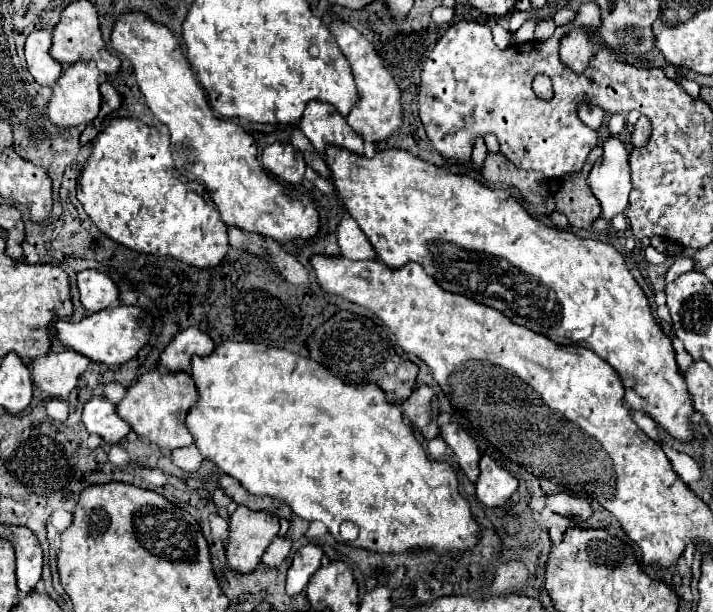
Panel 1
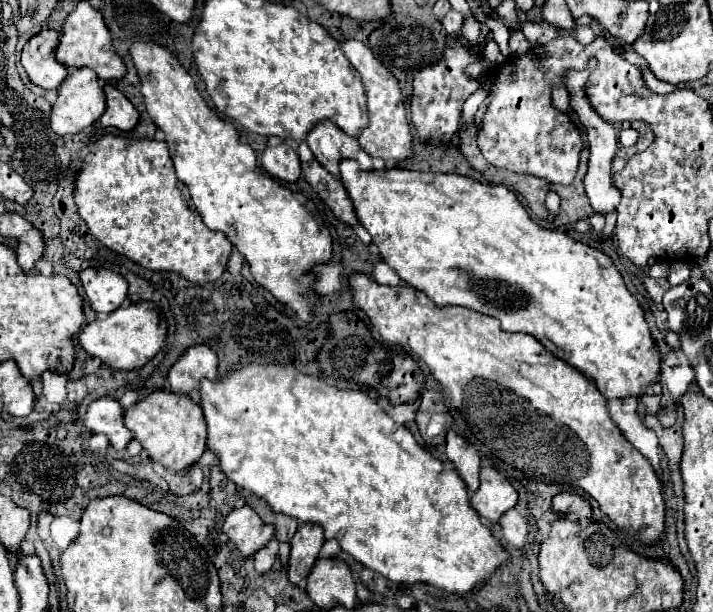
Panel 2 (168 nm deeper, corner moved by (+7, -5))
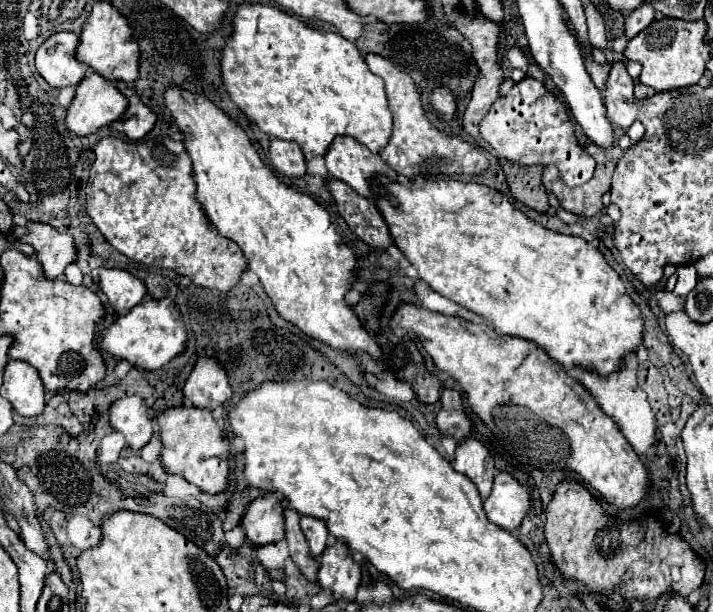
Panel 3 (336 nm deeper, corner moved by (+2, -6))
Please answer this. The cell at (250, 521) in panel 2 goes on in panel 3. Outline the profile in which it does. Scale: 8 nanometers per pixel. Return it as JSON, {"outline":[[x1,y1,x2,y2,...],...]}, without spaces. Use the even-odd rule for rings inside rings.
{"outline":[[265,494,251,502,241,524,247,540,255,546,279,542,285,538,285,518,281,506,283,494]]}

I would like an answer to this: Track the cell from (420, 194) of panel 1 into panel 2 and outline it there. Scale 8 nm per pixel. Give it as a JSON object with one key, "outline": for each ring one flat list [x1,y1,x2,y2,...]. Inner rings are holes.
{"outline":[[348,159,348,161,340,161,340,181,344,185,344,189,348,191,348,197,354,203,354,213,358,217,358,223,372,235,372,243,376,245,382,261,386,261,398,275,402,281,406,281,408,285,412,285,414,289,424,291,436,305,460,305,460,307,468,307,474,311,480,311,484,315,496,317,502,321,502,329,510,331,510,333,528,333,532,337,536,337,550,353,554,353,556,357,568,361,570,365,574,365,576,369,580,369,584,375,592,377,592,381,598,385,600,393,606,399,624,399,624,397,636,397,640,399,644,395,644,389,658,383,660,381,660,365,662,365,662,355,658,351,656,341,652,339,646,319,644,319,644,311,640,307,640,303,632,297,632,293,626,289,624,279,620,275,620,271,614,267,612,259,590,247,584,245,580,241,574,241,572,237,568,237,562,231,552,231,552,229,542,229,540,225,536,225,526,209,522,207,522,203,516,199,516,195,504,187,504,185,484,185,476,179,468,179,462,175,448,175,448,173,420,173,420,171,408,171,408,169,384,169,384,171,362,171,358,167,356,161]]}

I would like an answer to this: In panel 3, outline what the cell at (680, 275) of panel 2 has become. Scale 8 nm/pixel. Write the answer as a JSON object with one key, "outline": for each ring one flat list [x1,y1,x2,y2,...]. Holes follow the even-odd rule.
{"outline":[[683,264,683,266,679,266,677,268,677,286,675,286,675,294,677,296,681,296,681,298,685,298,691,290,693,290,693,286,695,286,695,282,697,282,697,272,695,272,695,266,693,264]]}

